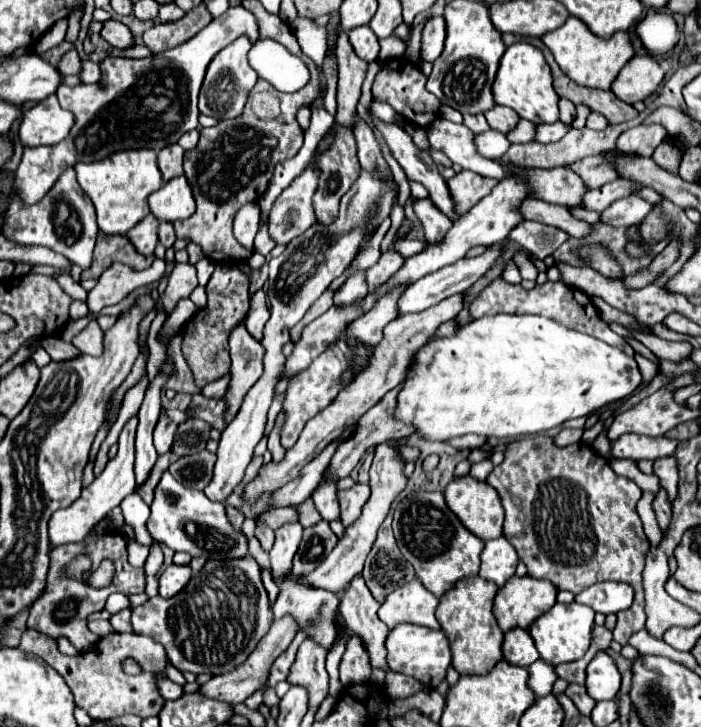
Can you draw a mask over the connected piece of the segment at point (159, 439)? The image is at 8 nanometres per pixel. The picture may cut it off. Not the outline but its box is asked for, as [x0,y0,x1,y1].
[154,411,178,453]

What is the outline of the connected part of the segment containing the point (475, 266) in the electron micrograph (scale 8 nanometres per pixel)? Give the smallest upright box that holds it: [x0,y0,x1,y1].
[398,243,502,315]

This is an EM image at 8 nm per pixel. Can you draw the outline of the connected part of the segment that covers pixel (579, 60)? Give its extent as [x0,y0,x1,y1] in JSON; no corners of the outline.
[542,17,636,89]

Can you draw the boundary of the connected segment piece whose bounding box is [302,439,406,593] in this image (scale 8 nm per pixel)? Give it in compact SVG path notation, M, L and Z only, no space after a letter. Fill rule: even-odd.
M396 439L396 441L388 441L388 443L376 445L374 461L372 461L372 467L370 467L370 489L372 489L372 493L370 493L370 499L366 501L364 509L362 509L360 519L356 519L350 527L346 527L342 539L332 549L332 553L312 573L302 577L304 583L314 585L314 587L324 587L324 589L328 589L332 593L340 593L340 591L344 591L348 587L348 583L354 579L354 575L362 571L364 561L368 557L368 551L372 549L372 543L376 541L378 527L384 523L386 515L390 513L392 501L406 487L406 477L402 473L404 463L402 463L402 459L396 453L396 447L400 447L400 445L404 445L404 439Z

